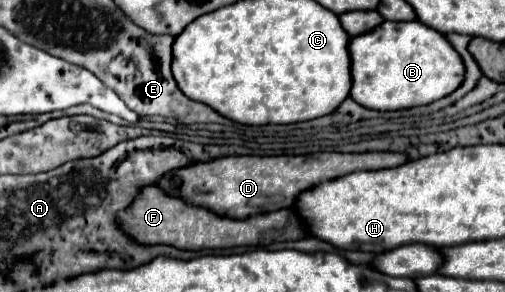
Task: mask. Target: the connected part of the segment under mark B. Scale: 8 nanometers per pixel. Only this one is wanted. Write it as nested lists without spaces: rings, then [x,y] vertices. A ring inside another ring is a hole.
[[[383,22],[369,34],[353,38],[351,50],[351,98],[371,110],[403,110],[413,106],[431,104],[453,90],[465,80],[465,64],[449,40],[425,26],[413,22]]]

